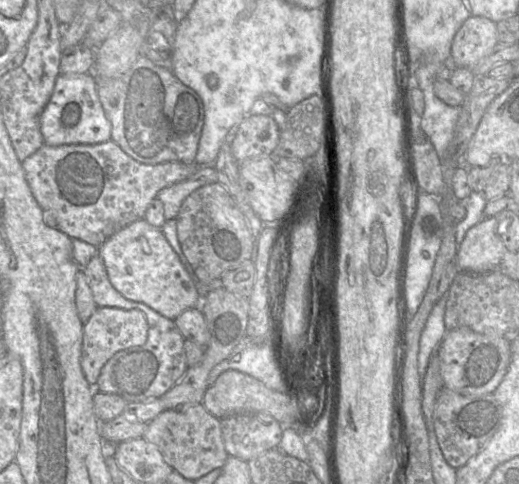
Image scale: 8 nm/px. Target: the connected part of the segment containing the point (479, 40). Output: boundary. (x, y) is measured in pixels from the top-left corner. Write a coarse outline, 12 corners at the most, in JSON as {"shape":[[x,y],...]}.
{"shape":[[471,16],[451,45],[454,67],[467,68],[499,42],[494,21]]}

